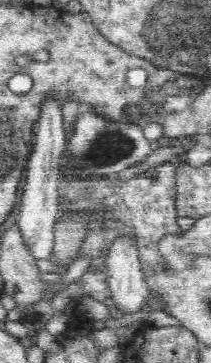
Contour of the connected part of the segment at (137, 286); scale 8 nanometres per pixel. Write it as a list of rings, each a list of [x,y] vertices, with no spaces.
[[[121,237],[105,258],[106,282],[110,291],[112,316],[135,313],[150,297],[143,281],[142,267],[131,237]]]

